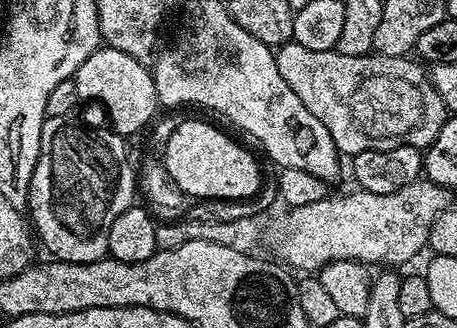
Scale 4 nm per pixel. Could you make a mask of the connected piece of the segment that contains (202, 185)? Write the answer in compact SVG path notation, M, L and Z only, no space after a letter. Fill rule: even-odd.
M182 120L160 160L166 165L170 178L192 199L219 197L222 203L250 199L262 181L257 159L240 142L233 141L228 134L221 133L206 121Z

